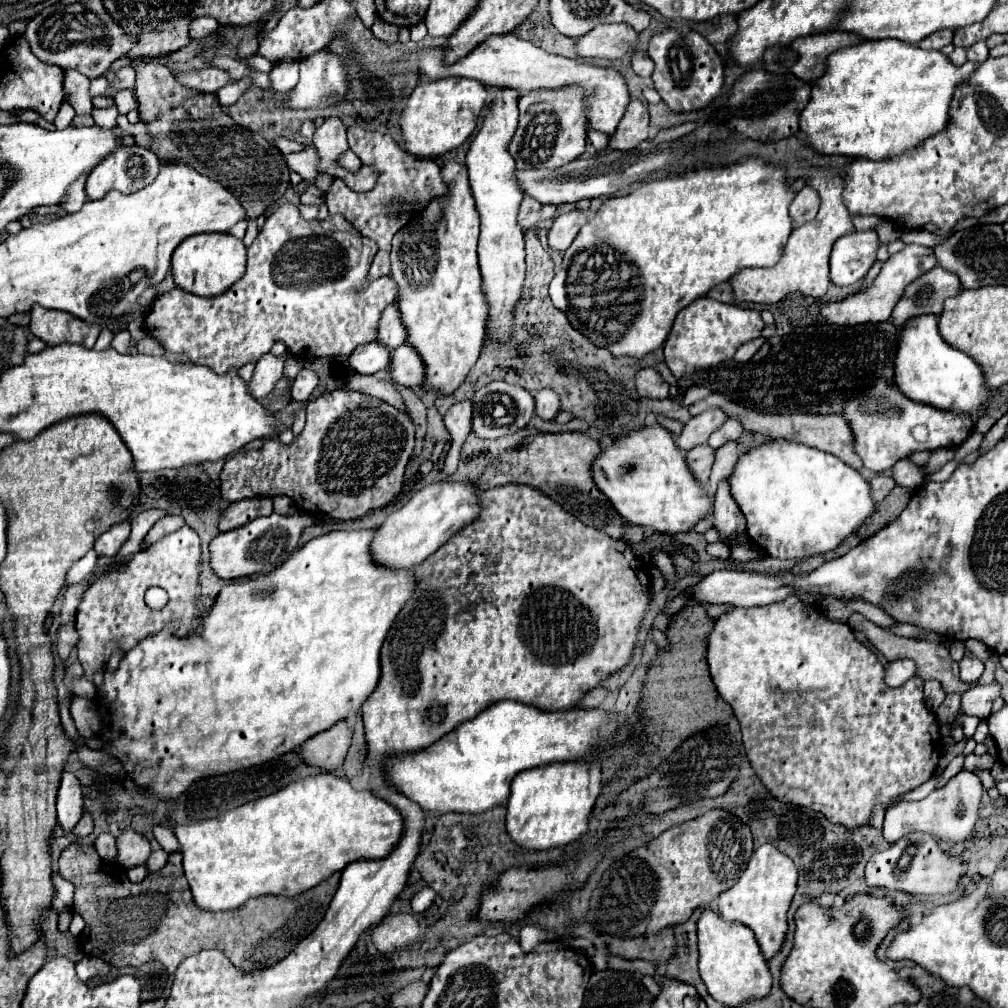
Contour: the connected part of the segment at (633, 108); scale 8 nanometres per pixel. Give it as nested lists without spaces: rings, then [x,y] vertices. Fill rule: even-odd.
[[[632,100],[626,108],[624,118],[618,124],[618,130],[610,136],[608,148],[612,150],[634,150],[640,142],[650,136],[650,116],[644,104]]]

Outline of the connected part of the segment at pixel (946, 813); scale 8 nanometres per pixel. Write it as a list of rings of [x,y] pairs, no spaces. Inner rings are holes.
[[[960,770],[944,788],[930,792],[924,800],[900,802],[900,804],[892,806],[886,812],[882,836],[890,844],[894,844],[896,840],[900,840],[902,836],[906,836],[910,832],[928,832],[928,834],[936,836],[940,842],[948,842],[948,844],[966,842],[970,832],[974,830],[974,824],[978,818],[980,796],[982,796],[982,784],[980,784],[978,776],[970,770]]]

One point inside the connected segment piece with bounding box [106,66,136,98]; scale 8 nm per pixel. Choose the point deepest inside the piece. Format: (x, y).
(125, 78)

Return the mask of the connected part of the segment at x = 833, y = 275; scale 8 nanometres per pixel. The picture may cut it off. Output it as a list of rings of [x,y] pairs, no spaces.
[[[854,230],[836,240],[830,254],[830,280],[838,286],[860,282],[876,262],[876,230]]]

